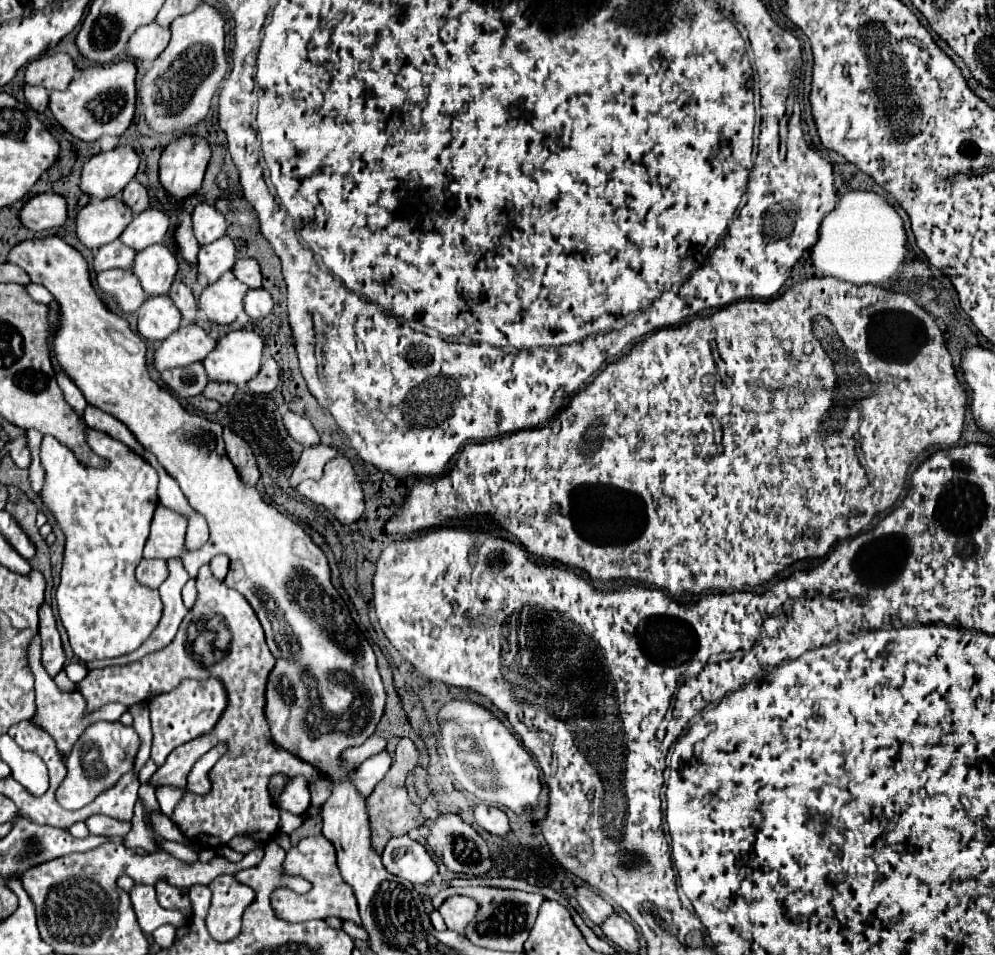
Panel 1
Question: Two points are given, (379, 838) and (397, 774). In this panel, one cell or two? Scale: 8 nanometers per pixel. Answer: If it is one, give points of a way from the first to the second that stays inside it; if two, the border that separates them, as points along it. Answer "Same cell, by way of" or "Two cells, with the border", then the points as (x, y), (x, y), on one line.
Same cell, by way of (385, 806)

